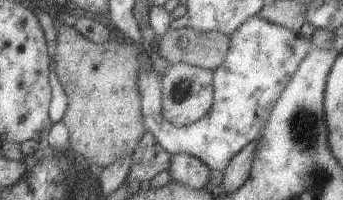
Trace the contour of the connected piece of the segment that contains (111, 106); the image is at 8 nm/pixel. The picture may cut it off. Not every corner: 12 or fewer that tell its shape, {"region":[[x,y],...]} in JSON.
{"region":[[55,26],[71,150],[102,168],[146,131],[139,46]]}

